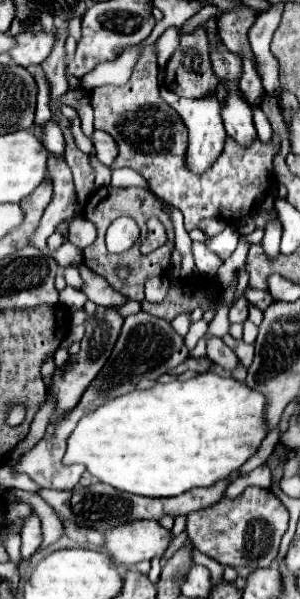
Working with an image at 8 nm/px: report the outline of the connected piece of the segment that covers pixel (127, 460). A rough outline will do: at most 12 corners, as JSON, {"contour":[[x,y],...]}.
{"contour":[[201,373],[85,415],[63,463],[145,497],[227,481],[265,397]]}

